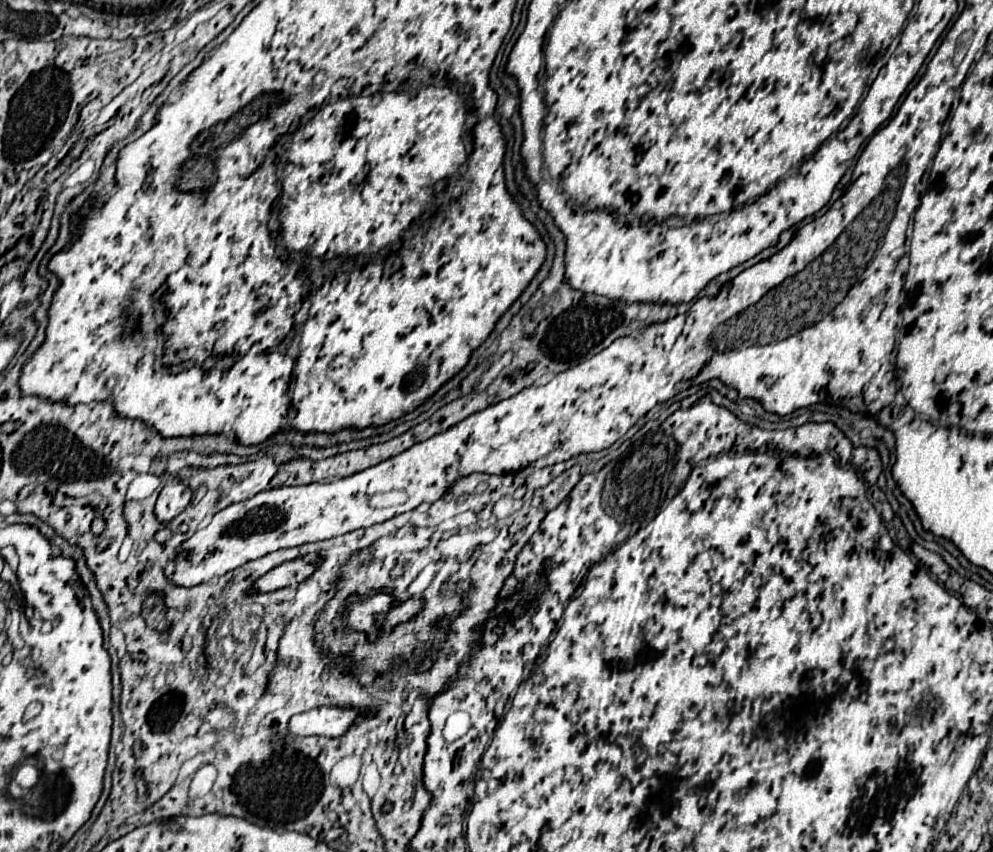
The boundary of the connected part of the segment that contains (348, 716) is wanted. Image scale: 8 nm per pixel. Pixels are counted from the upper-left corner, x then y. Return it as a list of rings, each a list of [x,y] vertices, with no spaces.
[[[315,708],[305,714],[297,714],[289,720],[289,734],[305,738],[305,736],[343,736],[357,712],[353,708]]]

